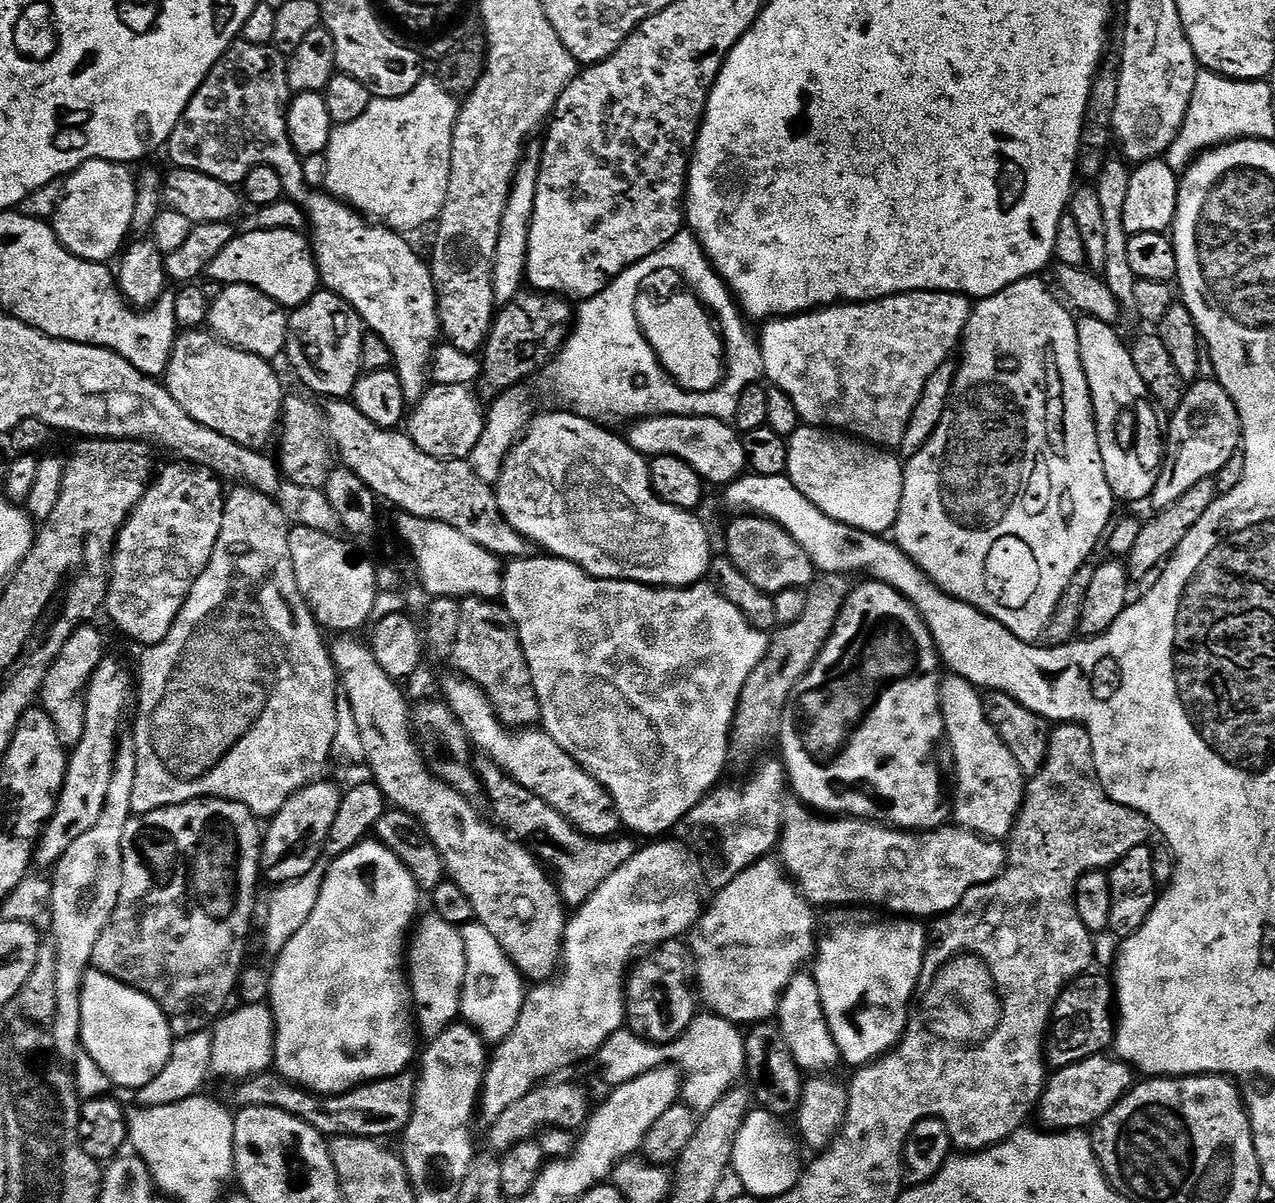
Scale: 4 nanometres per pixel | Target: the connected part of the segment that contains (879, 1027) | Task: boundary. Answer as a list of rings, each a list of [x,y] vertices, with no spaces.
[[[912,918],[884,919],[888,920],[880,920],[877,924],[863,924],[860,920],[844,920],[841,924],[832,924],[821,940],[819,937],[814,948],[814,979],[820,995],[820,1006],[836,1049],[840,1052],[840,1059],[845,1065],[871,1064],[885,1052],[893,1051],[900,1043],[904,1036],[906,1009],[910,1004],[910,989],[914,977],[924,965],[926,928],[920,925],[923,923]]]

